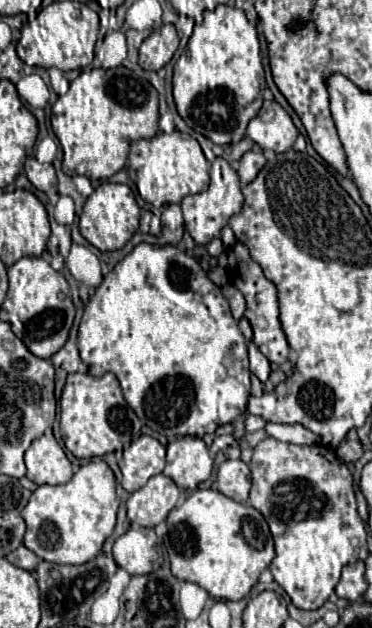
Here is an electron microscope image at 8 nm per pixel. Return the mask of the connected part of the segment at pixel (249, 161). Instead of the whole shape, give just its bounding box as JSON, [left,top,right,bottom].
[238,150,266,184]

